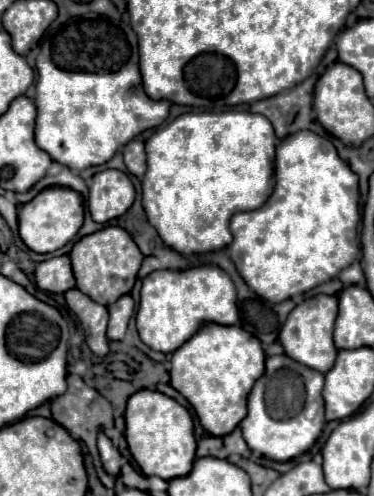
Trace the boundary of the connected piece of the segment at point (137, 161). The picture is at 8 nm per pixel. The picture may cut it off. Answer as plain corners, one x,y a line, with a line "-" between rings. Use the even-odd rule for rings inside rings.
129,141
125,147
123,147
123,157
125,157
125,165
127,165
127,171
135,177
143,177
145,169
147,169
147,157
145,157
145,149
143,149
143,143
141,141

